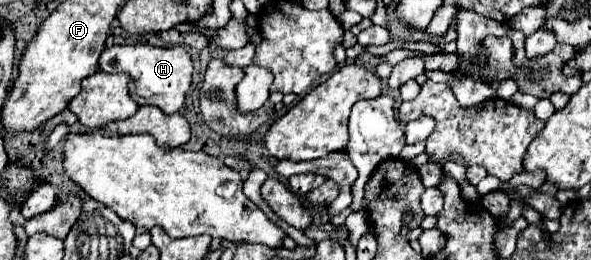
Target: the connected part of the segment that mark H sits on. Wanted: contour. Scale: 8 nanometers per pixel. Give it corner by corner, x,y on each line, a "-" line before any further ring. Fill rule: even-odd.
113,45
101,53
99,69
107,73
127,73
131,77
129,95
137,105
157,105
163,113
177,113
185,105
185,97
193,81
193,61
183,47
153,45

